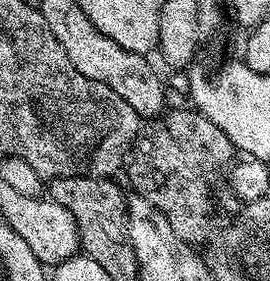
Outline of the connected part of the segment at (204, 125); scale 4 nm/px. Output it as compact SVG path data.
M169 109L154 118L150 122L153 124L150 127L148 124L134 139L123 171L129 174L132 190L159 208L184 243L198 245L210 238L213 202L221 190L226 190L224 173L234 162L235 148L219 125L211 125L211 121L196 109L188 110Z

